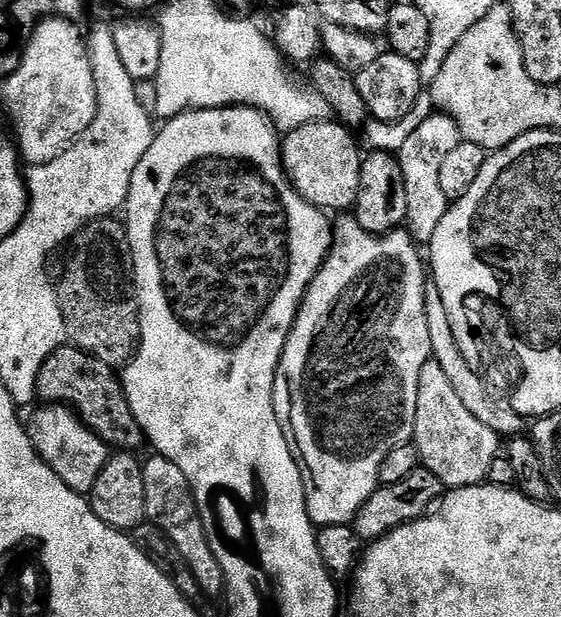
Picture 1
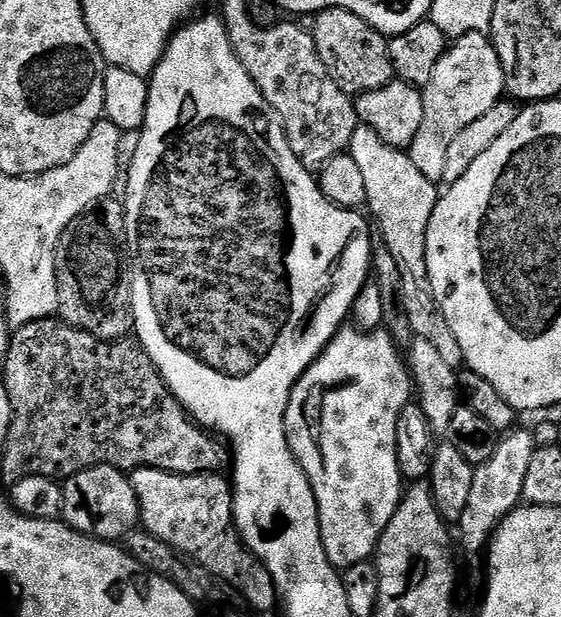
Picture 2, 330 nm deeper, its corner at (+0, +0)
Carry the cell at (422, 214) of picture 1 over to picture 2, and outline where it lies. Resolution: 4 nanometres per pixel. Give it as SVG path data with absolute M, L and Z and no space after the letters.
M471 32L459 37L434 66L430 82L422 90L424 94L424 117L422 130L414 138L410 155L414 166L433 182L443 181L446 174L446 154L450 142L470 126L470 122L482 118L490 106L505 95L502 62L494 50L491 39L483 32Z

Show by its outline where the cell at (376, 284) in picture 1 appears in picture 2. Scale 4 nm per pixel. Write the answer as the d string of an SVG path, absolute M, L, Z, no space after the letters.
M355 326L341 328L323 354L292 387L284 429L293 456L312 483L324 549L337 570L354 566L375 553L386 526L390 526L390 518L394 518L404 498L406 481L400 473L398 424L402 410L413 396L412 373L396 341L387 331L368 331Z

